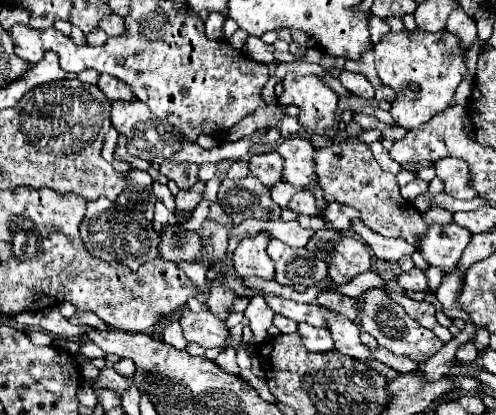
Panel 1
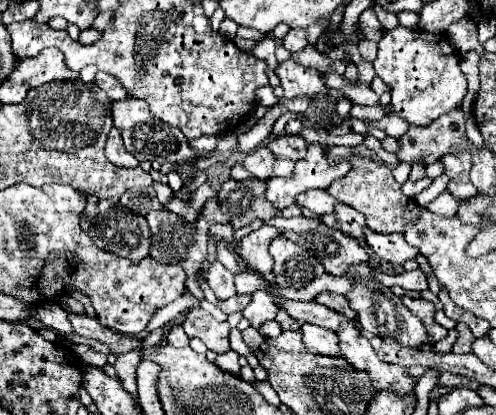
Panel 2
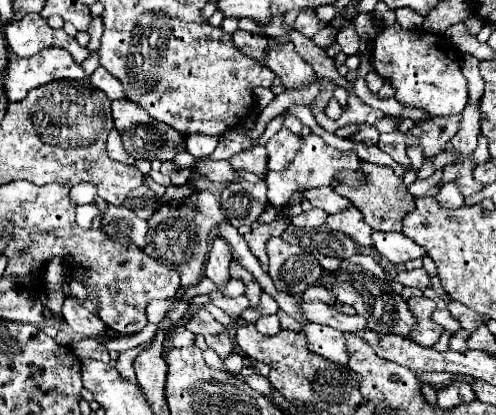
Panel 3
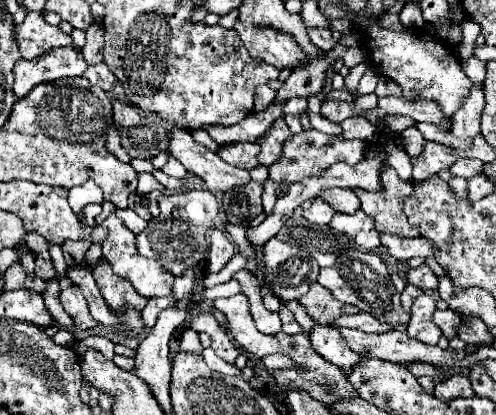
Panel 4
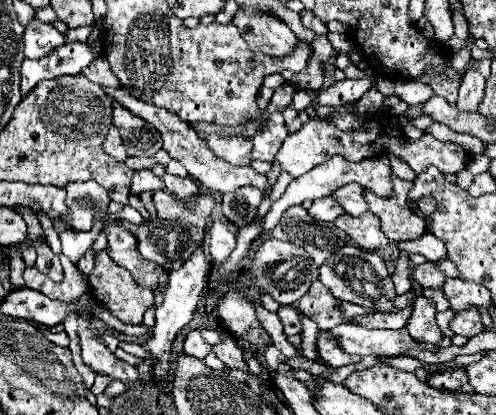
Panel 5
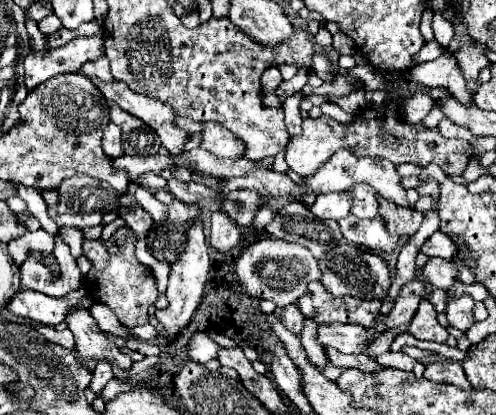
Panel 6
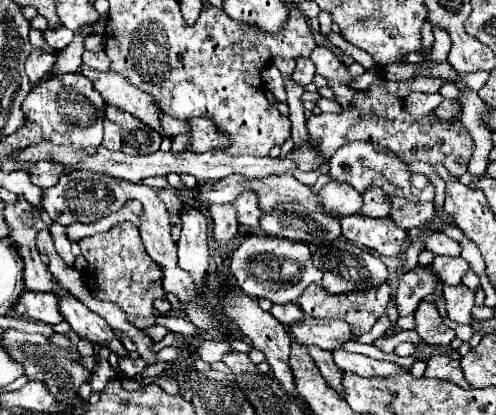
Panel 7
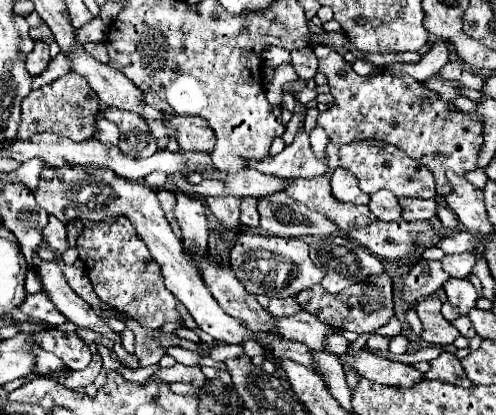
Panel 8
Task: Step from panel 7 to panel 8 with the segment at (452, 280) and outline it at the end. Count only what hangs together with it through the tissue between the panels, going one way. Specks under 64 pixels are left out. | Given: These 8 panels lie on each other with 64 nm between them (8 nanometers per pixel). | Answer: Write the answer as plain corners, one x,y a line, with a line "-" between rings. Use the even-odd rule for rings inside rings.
464,252
464,254
456,254
456,256
444,256
440,260
444,272
448,272
450,278
466,278
472,272
474,266
474,254
472,252

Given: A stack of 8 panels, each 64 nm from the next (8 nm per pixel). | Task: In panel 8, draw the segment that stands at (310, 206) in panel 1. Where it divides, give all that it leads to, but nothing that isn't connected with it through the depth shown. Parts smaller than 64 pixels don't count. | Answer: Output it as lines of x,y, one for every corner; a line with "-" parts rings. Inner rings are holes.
384,190
374,192
370,196
368,208
378,220
384,220
384,222
400,218
400,206
398,206
398,200
392,192
384,192

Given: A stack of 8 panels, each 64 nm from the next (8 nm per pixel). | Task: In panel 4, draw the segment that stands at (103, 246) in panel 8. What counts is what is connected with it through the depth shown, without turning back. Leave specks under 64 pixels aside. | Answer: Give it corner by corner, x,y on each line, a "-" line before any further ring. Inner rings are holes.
100,262
94,268
94,278
96,278
96,284
98,284
106,304
112,310
120,310
124,304
130,304
130,306
142,310
148,302
144,296
136,296
136,290
132,288
132,284
128,280
114,276
112,268
104,262

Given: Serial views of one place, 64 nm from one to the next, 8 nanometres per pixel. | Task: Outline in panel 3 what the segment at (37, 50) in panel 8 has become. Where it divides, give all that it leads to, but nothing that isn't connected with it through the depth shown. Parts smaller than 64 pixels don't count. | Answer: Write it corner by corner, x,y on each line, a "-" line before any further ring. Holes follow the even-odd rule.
44,48
30,58
10,60
4,92
8,102
20,102
26,98
28,90
54,80
82,80
84,70
78,66
64,48

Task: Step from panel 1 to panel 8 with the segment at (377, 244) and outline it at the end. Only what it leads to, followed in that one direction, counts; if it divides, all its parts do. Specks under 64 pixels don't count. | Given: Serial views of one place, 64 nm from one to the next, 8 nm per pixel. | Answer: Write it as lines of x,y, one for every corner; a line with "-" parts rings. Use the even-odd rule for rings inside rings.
456,232
456,236
454,234
444,236
444,240
436,244
436,248
440,248
444,254
462,254
462,252
476,250
478,246
480,246
480,238
470,232

